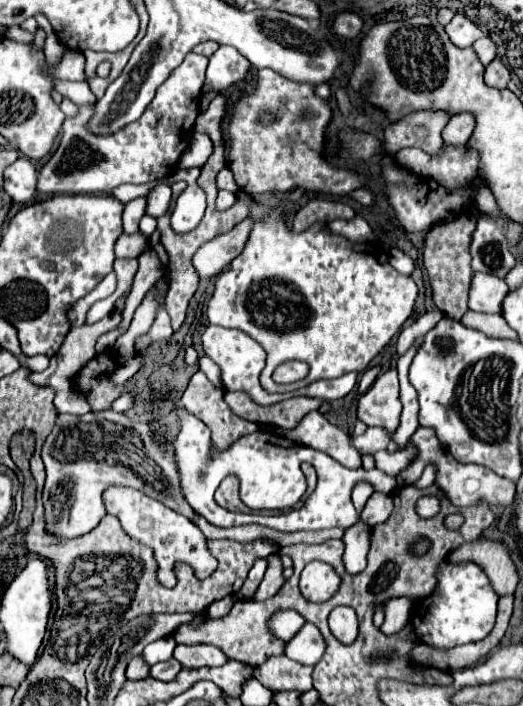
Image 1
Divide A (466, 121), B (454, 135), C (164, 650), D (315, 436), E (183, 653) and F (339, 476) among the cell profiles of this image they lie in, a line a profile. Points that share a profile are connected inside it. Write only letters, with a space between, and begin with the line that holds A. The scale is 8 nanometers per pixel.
A B
C
D
E
F

